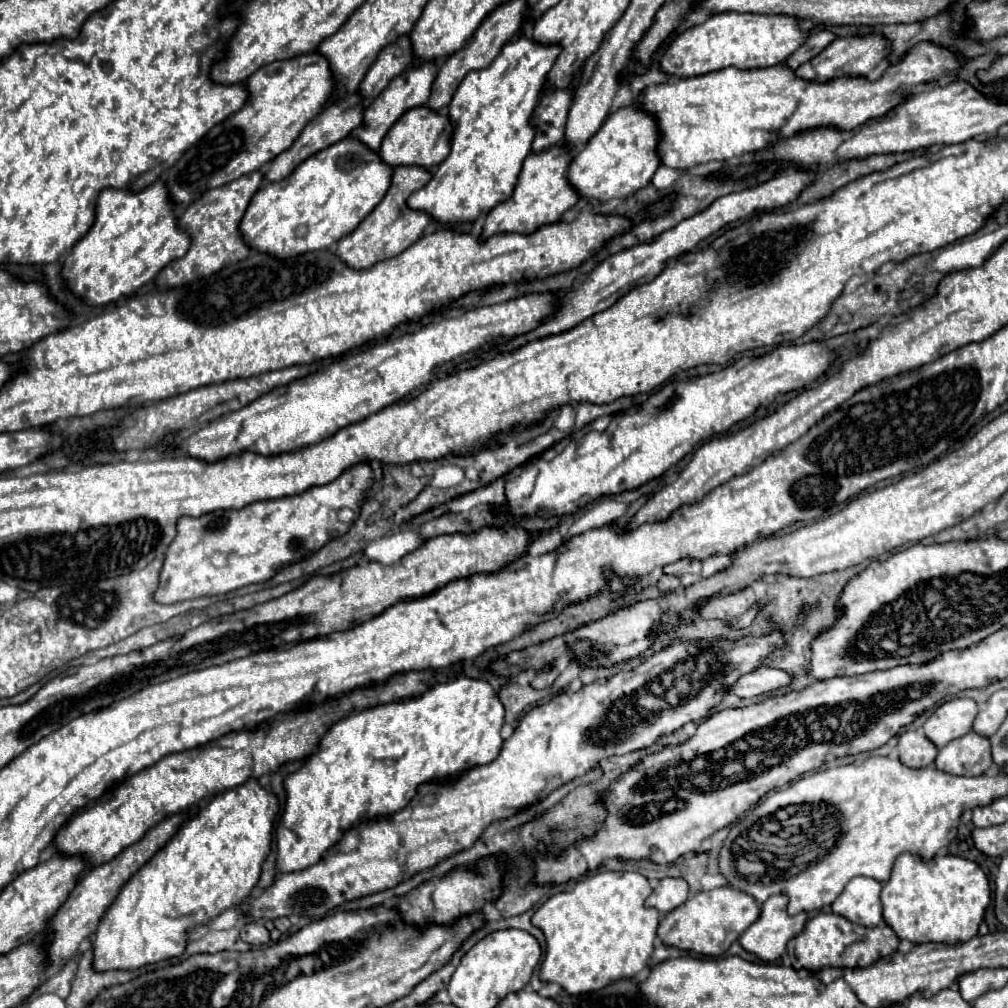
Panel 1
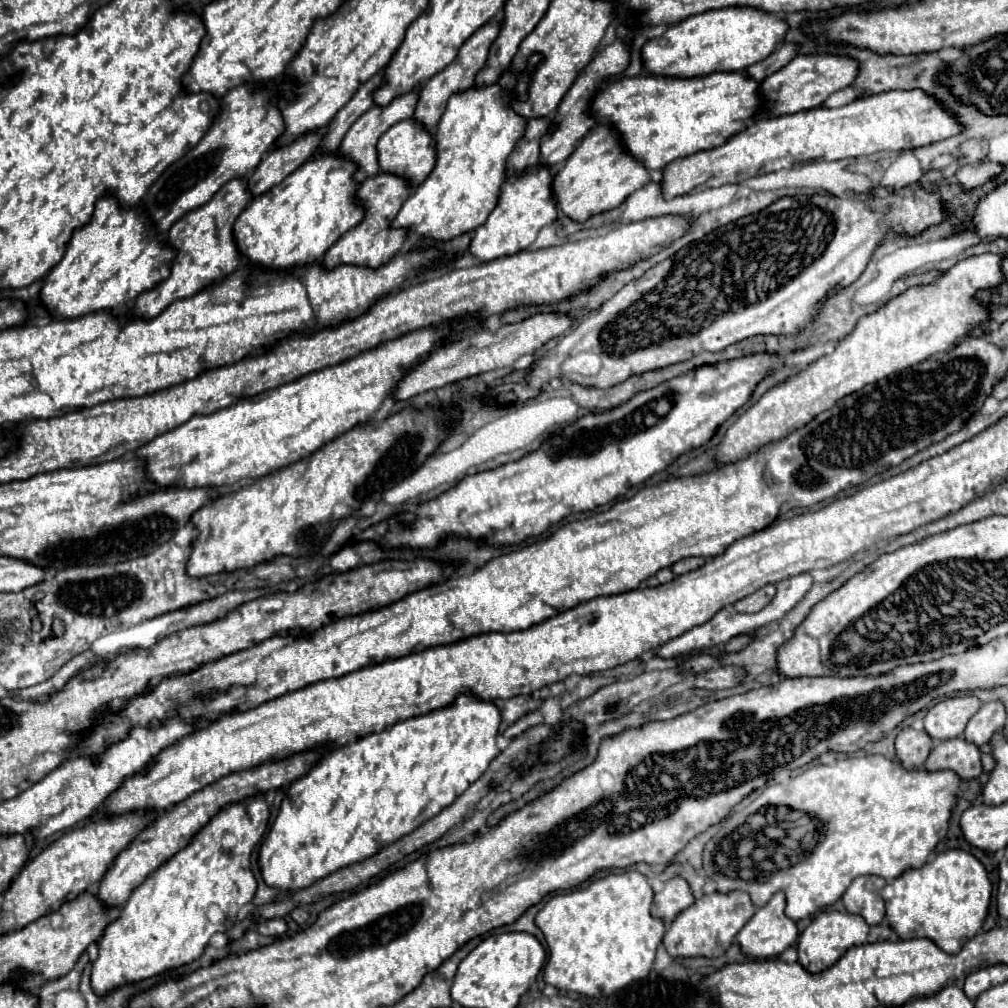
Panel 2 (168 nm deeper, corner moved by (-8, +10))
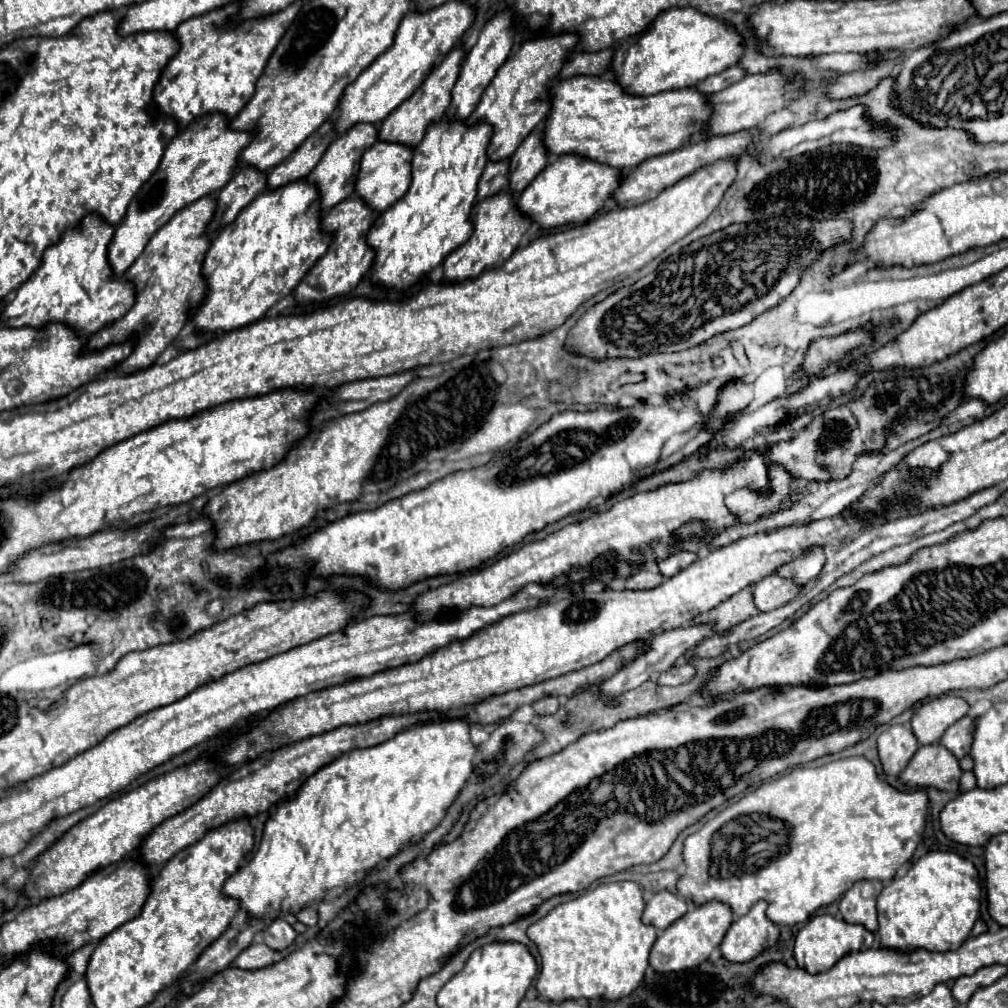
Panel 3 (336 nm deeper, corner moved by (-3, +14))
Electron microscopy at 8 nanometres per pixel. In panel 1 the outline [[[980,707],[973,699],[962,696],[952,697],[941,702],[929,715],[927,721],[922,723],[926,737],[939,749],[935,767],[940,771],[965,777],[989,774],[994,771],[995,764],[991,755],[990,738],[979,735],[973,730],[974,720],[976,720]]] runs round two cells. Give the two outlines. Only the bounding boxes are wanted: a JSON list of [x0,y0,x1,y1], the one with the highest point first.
[[922,696,981,749],[935,730,995,777]]

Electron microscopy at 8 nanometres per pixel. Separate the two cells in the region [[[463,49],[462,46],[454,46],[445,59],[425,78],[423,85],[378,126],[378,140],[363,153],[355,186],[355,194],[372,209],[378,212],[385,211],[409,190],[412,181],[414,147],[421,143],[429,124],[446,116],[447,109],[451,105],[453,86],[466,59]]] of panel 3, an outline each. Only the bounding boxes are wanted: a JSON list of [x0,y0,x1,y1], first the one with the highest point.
[[378,46,466,148],[355,140,415,212]]

